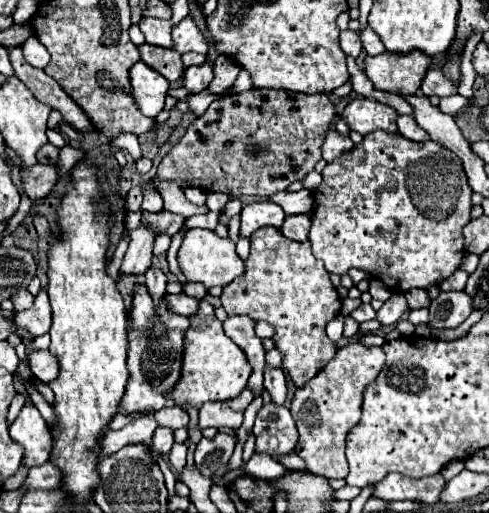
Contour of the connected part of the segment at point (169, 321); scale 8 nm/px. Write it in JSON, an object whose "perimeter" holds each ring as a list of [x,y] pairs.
{"perimeter":[[[138,286],[134,290],[134,308],[130,312],[128,322],[128,370],[130,380],[126,384],[124,400],[120,402],[120,412],[140,412],[140,410],[160,410],[164,406],[174,406],[172,400],[164,400],[164,392],[176,384],[176,376],[180,376],[180,348],[184,332],[188,330],[188,318],[172,314],[164,308],[164,304],[158,304],[152,308],[152,298],[148,296],[148,290],[144,286]]]}

